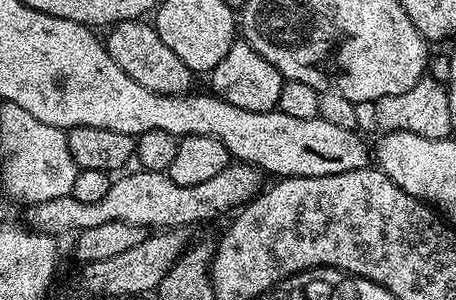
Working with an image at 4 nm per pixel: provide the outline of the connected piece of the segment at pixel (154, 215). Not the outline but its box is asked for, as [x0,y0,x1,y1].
[25,161,263,238]

